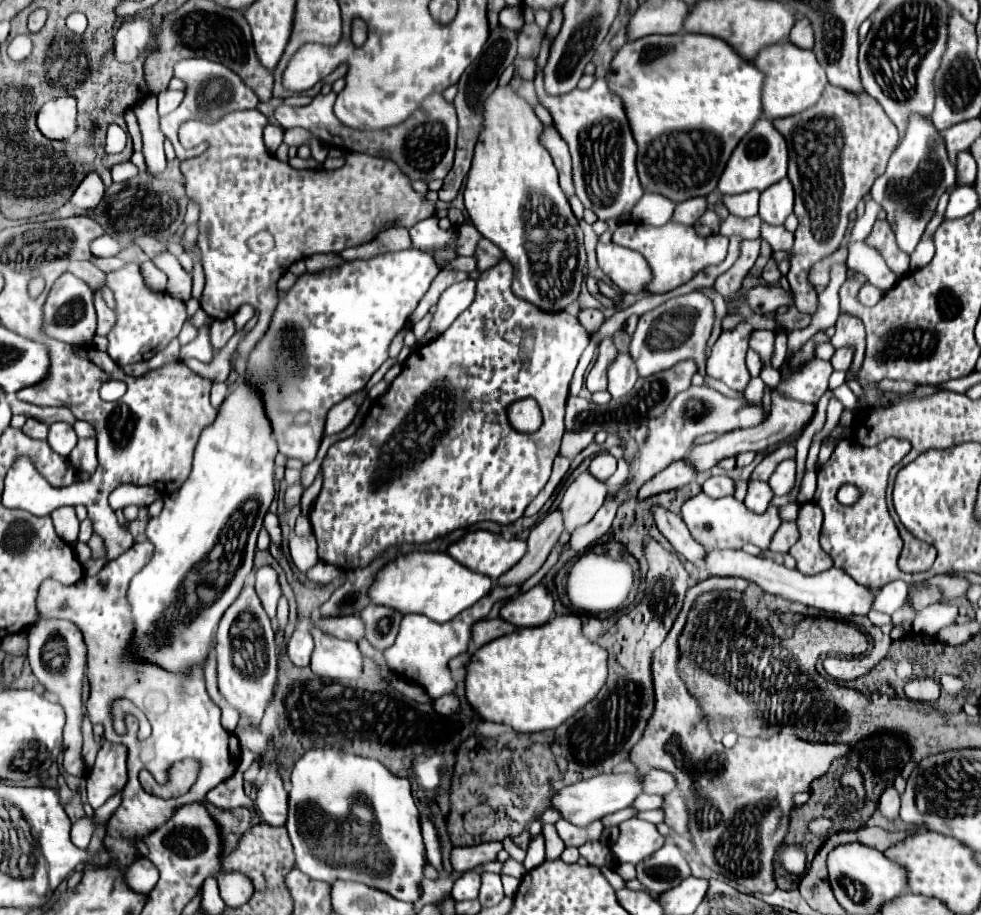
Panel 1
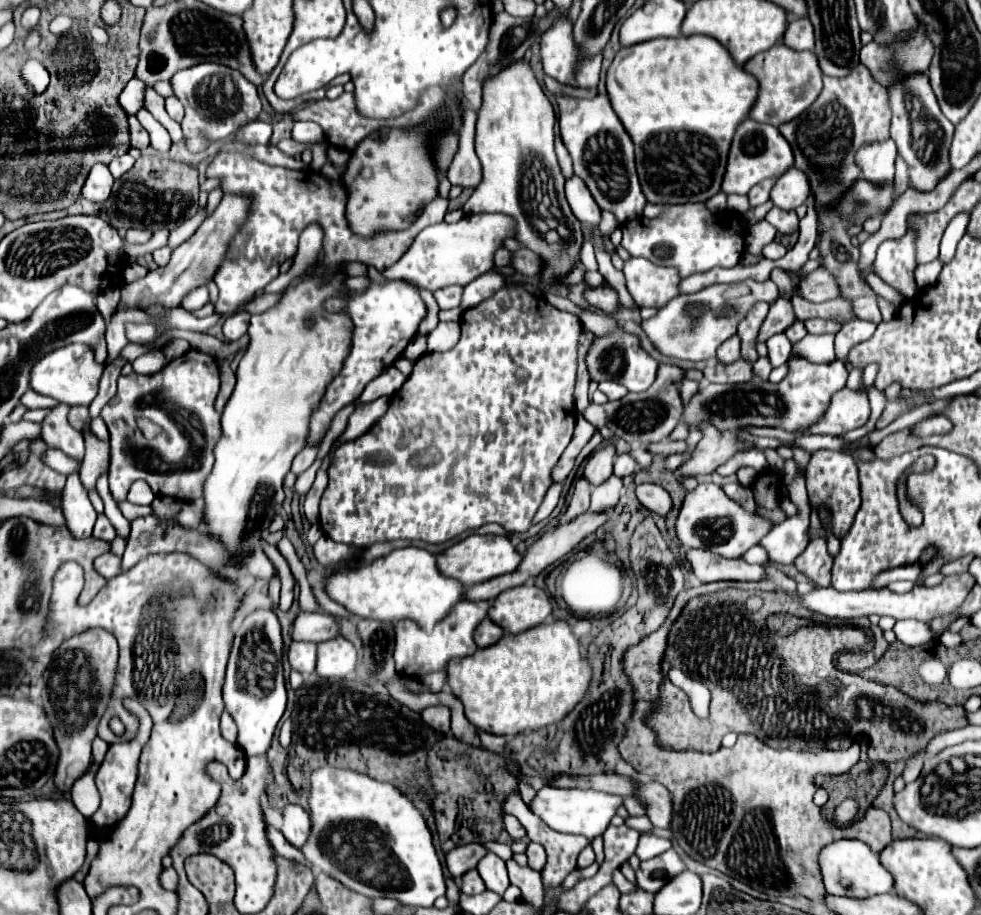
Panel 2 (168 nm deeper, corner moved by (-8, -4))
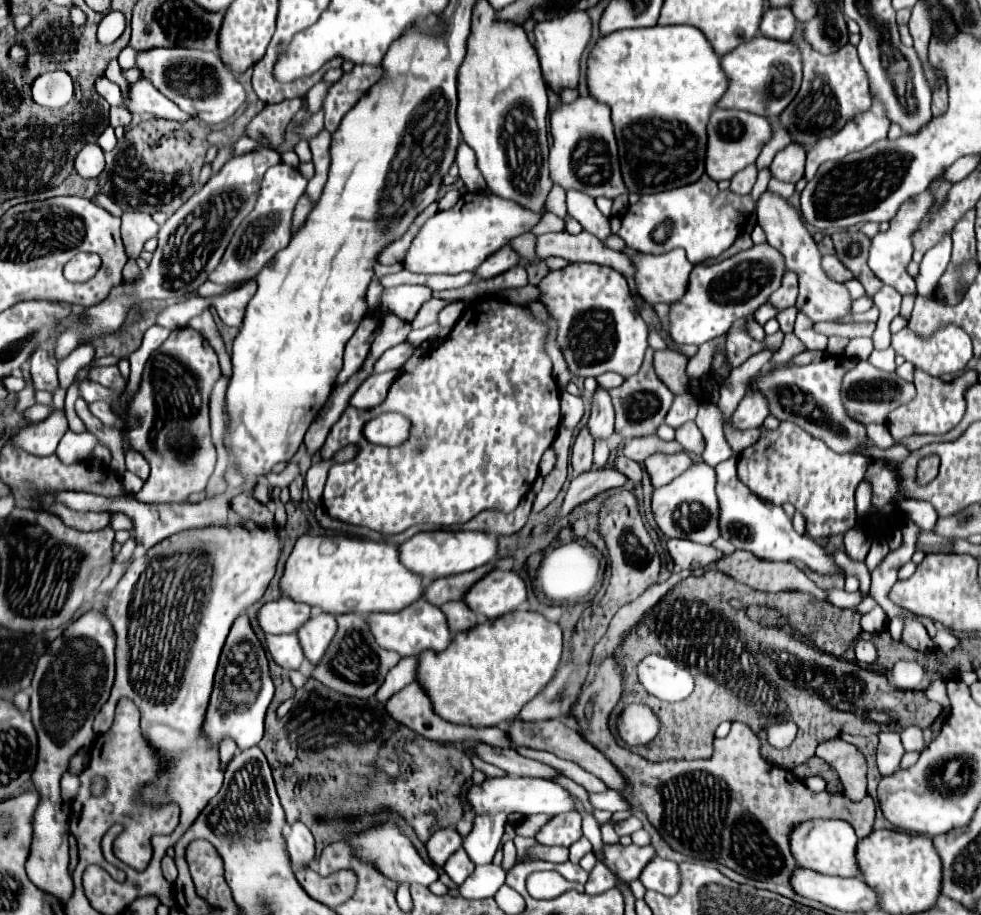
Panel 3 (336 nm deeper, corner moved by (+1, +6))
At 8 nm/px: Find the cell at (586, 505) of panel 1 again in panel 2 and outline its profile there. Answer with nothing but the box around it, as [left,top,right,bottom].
[584,444,616,486]

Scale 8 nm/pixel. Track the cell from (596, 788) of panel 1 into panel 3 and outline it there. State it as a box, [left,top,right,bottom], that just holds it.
[465,776,575,866]

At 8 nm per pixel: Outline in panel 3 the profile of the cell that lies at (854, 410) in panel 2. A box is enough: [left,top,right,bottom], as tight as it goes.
[841,362,915,424]

